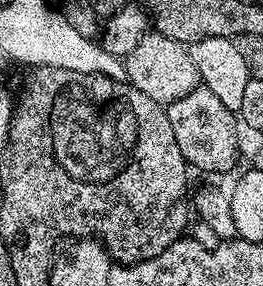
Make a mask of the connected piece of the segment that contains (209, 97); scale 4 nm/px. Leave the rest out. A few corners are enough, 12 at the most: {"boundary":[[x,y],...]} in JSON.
{"boundary":[[209,88],[167,105],[185,164],[228,172],[240,156],[237,113]]}

